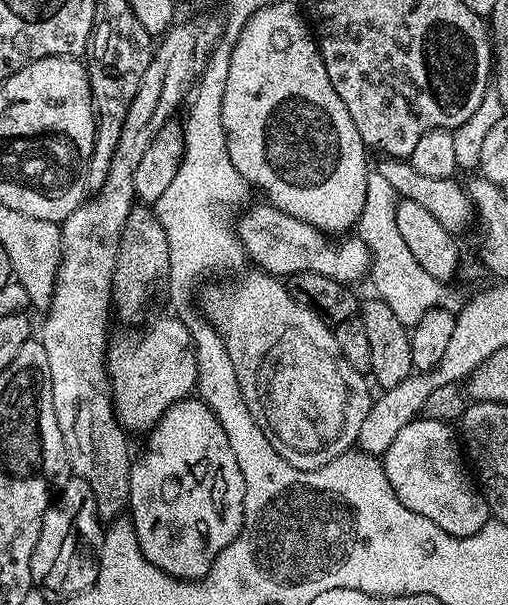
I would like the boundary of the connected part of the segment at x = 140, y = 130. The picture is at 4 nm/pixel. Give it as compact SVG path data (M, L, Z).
M203 18L200 22L176 21L166 34L158 39L154 47L149 68L145 68L145 76L141 76L141 88L137 88L137 96L133 96L133 104L129 104L129 112L125 115L125 125L121 127L121 137L117 149L113 152L113 160L109 164L109 176L105 176L105 184L94 191L72 214L61 223L63 232L63 259L59 265L59 274L55 277L55 291L51 297L51 305L45 311L47 319L43 322L41 341L45 348L45 356L49 356L49 380L53 384L53 412L57 412L57 428L61 428L61 436L65 440L65 452L70 473L76 478L85 480L89 488L93 488L93 496L97 504L100 519L114 520L128 509L129 480L133 453L127 443L128 431L124 430L115 414L115 403L111 401L111 378L107 375L107 348L109 333L107 325L113 322L113 303L111 301L111 285L113 272L117 268L117 252L125 220L131 207L136 205L133 176L137 172L137 164L141 164L149 144L153 144L153 136L161 132L166 122L172 121L175 109L188 97L189 91L196 85L197 79L207 69L207 59L221 37L221 22L215 18Z

